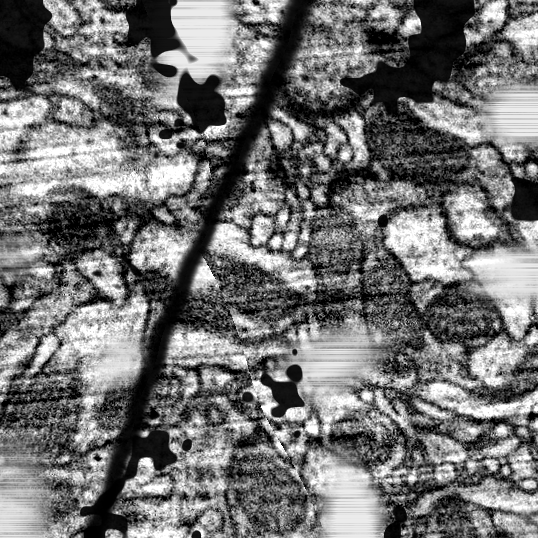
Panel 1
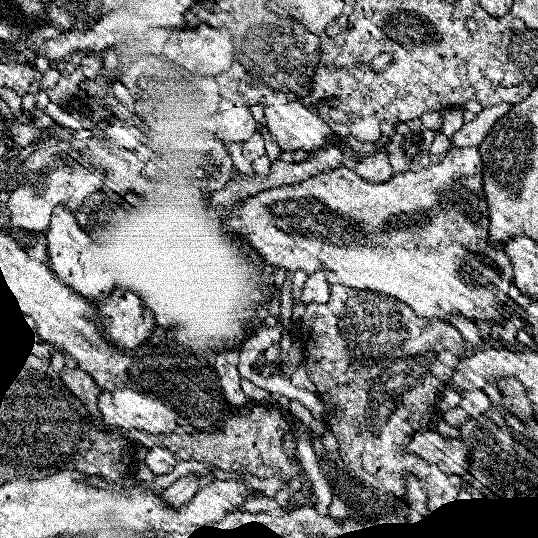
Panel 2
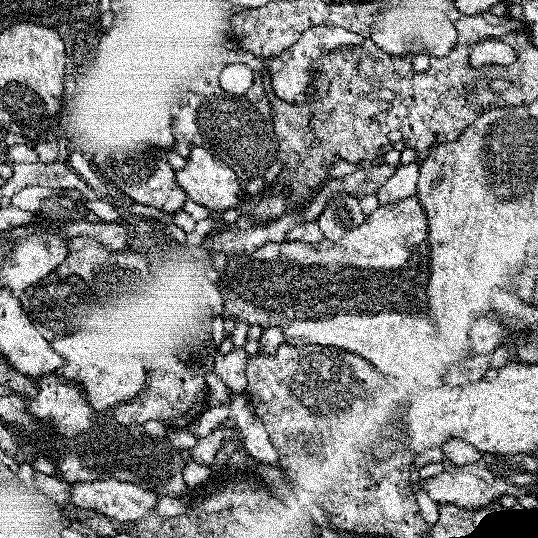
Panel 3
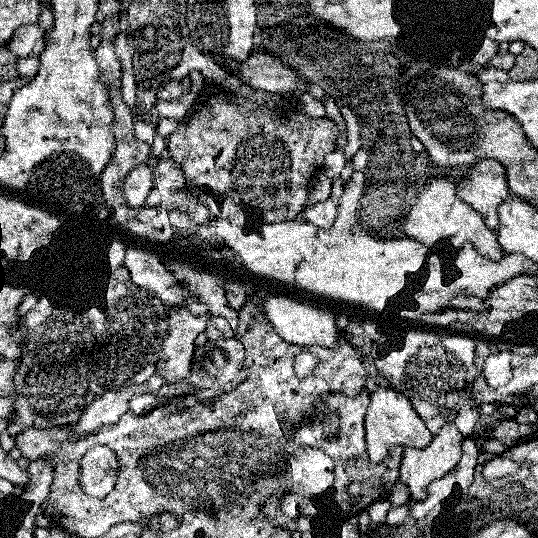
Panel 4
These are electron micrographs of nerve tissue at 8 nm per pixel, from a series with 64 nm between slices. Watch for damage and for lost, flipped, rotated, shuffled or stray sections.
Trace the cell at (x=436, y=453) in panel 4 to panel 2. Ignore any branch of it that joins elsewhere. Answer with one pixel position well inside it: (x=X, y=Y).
(x=166, y=6)

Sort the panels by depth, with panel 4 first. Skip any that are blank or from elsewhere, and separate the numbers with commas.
4, 2, 1, 3

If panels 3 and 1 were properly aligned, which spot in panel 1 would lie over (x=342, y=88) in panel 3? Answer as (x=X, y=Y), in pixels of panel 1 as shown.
(x=146, y=506)

